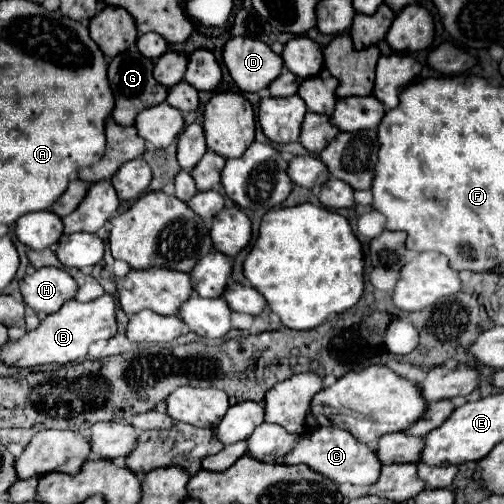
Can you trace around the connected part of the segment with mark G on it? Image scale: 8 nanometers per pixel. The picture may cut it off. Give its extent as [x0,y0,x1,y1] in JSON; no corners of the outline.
[109,46,169,126]

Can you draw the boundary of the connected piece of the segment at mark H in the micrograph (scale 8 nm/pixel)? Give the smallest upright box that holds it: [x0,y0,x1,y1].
[21,268,77,316]

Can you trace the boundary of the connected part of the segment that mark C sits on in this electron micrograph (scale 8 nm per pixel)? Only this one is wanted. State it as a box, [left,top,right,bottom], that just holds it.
[283,428,381,486]

